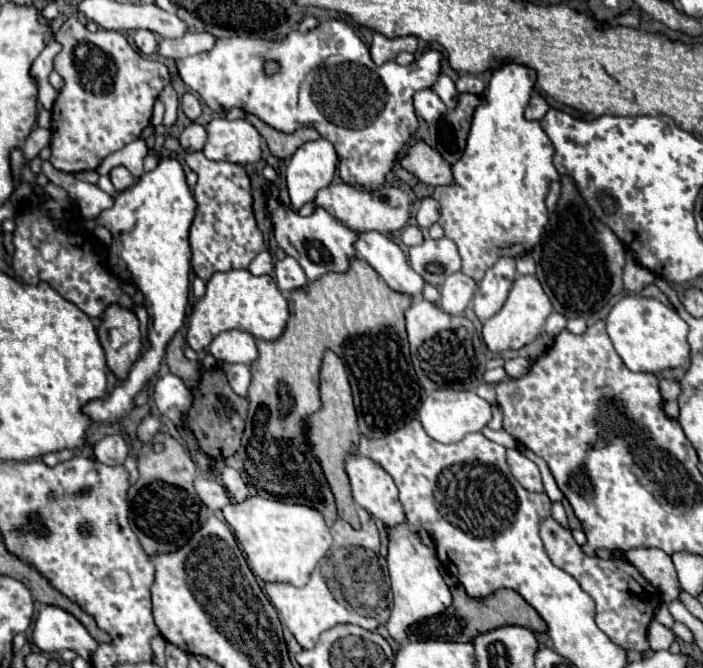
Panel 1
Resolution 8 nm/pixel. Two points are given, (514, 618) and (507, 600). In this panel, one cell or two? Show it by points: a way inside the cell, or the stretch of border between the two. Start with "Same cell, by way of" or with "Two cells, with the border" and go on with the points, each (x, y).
Same cell, by way of (511, 609)

